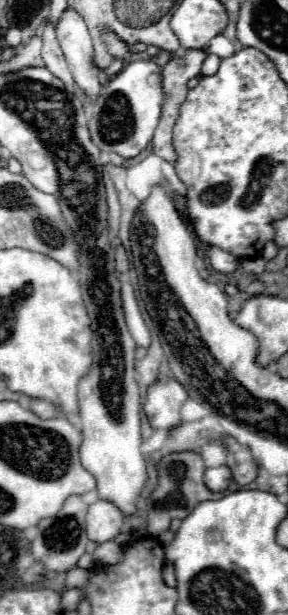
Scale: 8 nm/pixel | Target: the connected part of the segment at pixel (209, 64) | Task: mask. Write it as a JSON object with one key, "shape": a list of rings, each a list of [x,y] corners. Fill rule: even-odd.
{"shape":[[[208,54],[206,60],[204,60],[204,64],[202,64],[202,72],[200,72],[200,76],[212,76],[212,74],[216,74],[218,64],[220,64],[220,58],[214,56],[214,54]]]}

